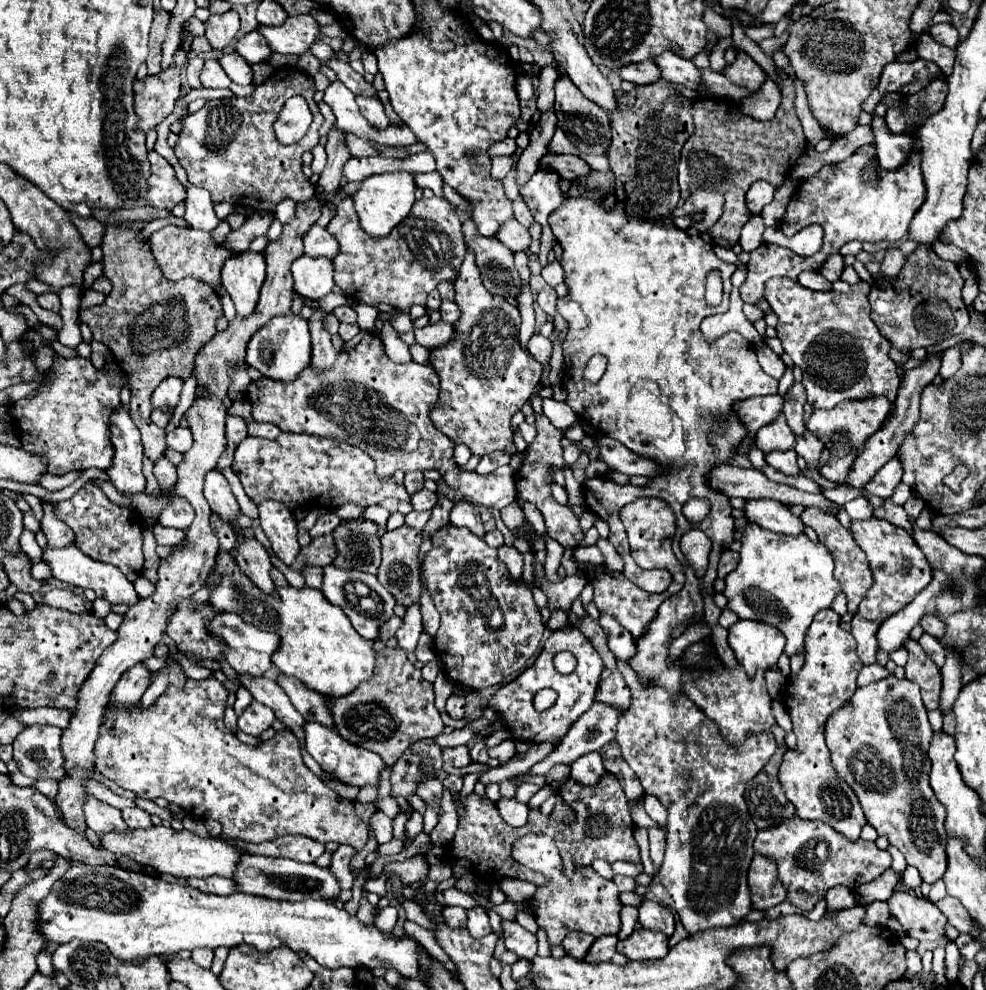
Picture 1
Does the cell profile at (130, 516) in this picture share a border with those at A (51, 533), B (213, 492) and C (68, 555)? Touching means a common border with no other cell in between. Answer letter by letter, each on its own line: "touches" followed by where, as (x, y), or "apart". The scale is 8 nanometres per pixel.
A: touches (64, 523)
B: apart
C: touches (104, 562)

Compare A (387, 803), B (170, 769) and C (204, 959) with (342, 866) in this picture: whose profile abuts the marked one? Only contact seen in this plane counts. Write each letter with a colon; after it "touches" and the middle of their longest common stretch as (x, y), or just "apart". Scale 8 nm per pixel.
A: apart
B: touches (349, 845)
C: apart

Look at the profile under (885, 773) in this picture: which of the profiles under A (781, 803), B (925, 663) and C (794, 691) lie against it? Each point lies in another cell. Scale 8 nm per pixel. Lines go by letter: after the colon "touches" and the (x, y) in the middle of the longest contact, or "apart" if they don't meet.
A: apart
B: touches (920, 692)
C: touches (831, 761)

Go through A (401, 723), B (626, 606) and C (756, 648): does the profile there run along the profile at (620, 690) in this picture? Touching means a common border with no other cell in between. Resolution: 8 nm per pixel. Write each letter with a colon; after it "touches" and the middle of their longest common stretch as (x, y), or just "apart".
A: apart
B: apart
C: apart

